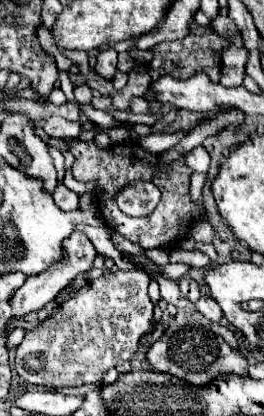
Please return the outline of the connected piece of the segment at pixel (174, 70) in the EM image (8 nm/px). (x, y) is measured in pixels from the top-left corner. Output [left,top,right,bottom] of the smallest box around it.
[151,24,227,82]

